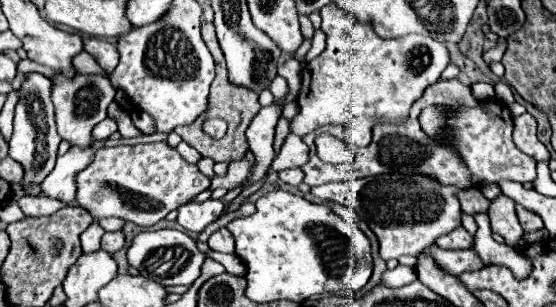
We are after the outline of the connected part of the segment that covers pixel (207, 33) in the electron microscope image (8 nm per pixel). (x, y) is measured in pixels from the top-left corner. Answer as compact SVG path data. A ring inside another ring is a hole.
M202 23L202 37L204 37L204 43L208 45L210 53L214 55L214 61L216 61L216 79L210 87L210 97L208 97L208 109L192 123L192 125L184 125L184 127L176 127L174 131L188 143L192 145L202 157L212 157L214 161L226 161L226 163L232 163L240 157L244 157L246 149L248 149L248 143L246 143L246 129L252 121L252 117L260 111L260 103L258 103L258 95L252 93L250 89L240 89L236 85L228 85L228 73L226 73L226 61L224 61L224 55L222 55L222 49L218 45L218 39L216 39L216 31L214 31L214 23ZM214 119L220 119L226 123L226 133L222 137L212 137L204 131L204 123L206 121L214 121Z

